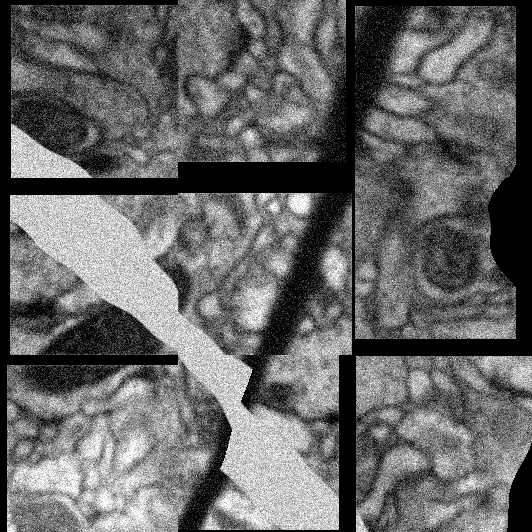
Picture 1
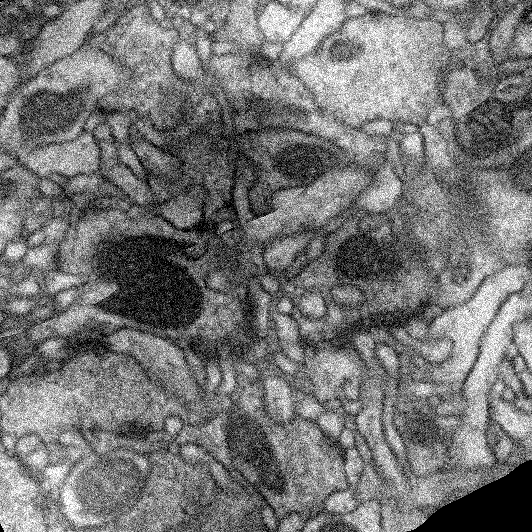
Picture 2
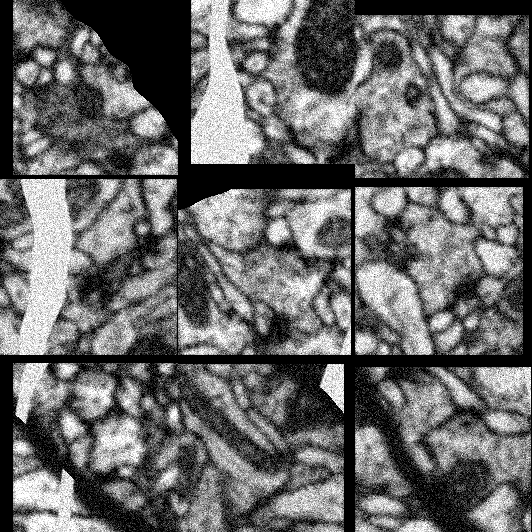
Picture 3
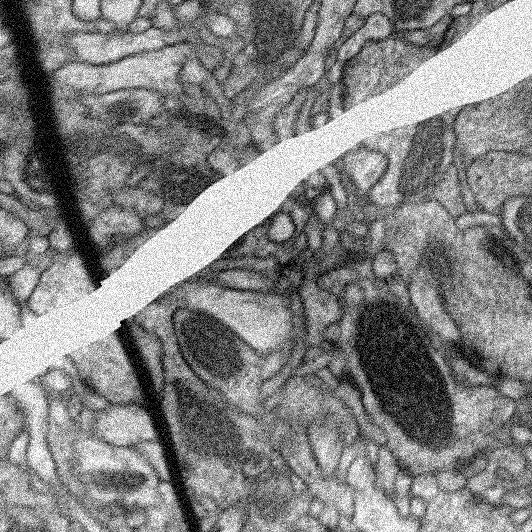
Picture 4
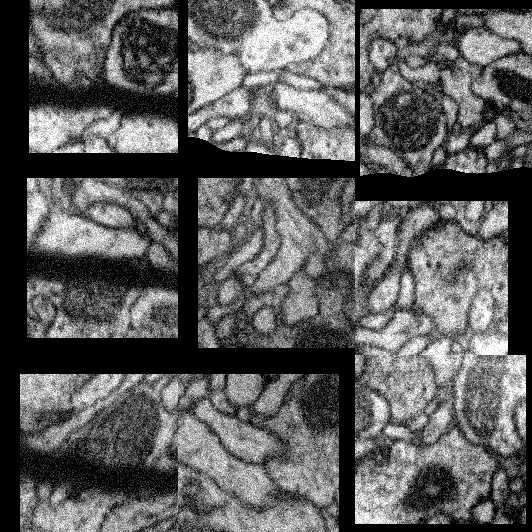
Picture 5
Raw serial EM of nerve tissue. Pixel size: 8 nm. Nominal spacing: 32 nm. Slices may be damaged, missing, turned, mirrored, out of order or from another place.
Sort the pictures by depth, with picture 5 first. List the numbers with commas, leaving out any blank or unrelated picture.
5, 4, 1, 2, 3

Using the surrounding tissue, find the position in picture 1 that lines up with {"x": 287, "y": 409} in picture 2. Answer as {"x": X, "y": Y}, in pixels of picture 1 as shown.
{"x": 206, "y": 86}

